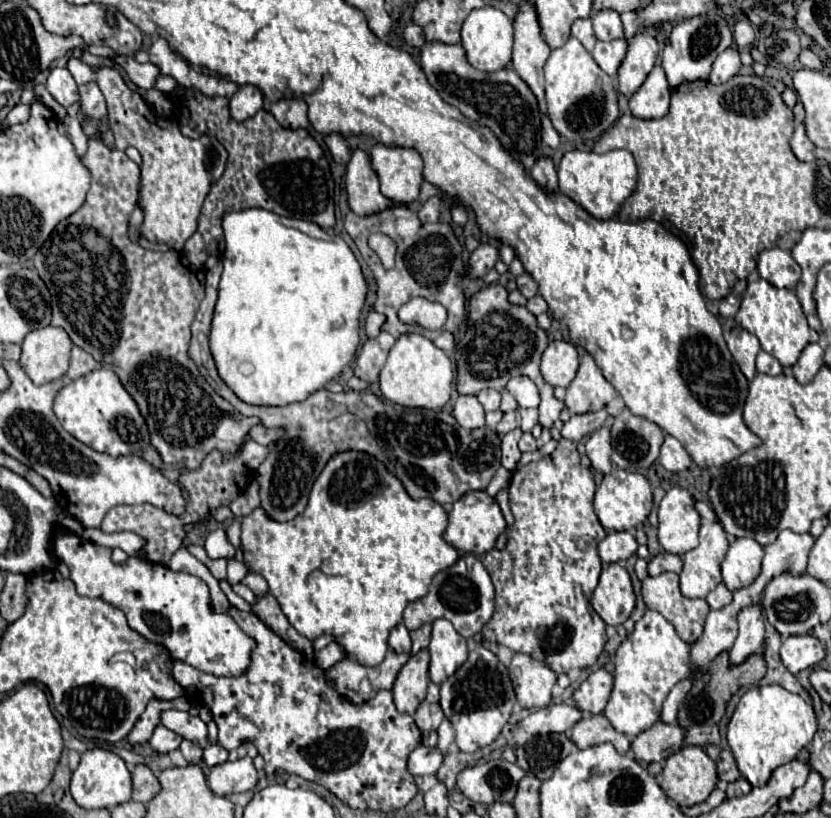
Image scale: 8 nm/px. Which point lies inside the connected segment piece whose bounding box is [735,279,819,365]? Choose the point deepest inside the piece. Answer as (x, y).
(774, 315)

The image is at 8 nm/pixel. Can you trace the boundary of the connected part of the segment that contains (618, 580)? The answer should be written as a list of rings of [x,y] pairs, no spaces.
[[[611,563],[603,569],[591,605],[607,625],[621,625],[635,609],[635,593],[627,569]]]

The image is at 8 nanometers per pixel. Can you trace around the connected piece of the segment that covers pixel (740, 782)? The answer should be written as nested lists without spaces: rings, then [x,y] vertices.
[[[737,779],[733,783],[729,783],[727,787],[727,797],[737,797],[737,795],[743,795],[751,789],[751,785],[745,781],[745,779]]]

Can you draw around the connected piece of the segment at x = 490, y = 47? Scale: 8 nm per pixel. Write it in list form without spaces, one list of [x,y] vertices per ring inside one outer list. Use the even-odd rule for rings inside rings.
[[[491,5],[481,7],[481,9],[473,9],[461,29],[461,37],[463,37],[463,47],[467,51],[467,59],[473,67],[477,67],[479,71],[499,71],[503,67],[507,67],[507,63],[511,61],[511,47],[513,47],[513,27],[511,21],[507,19],[507,15]]]

